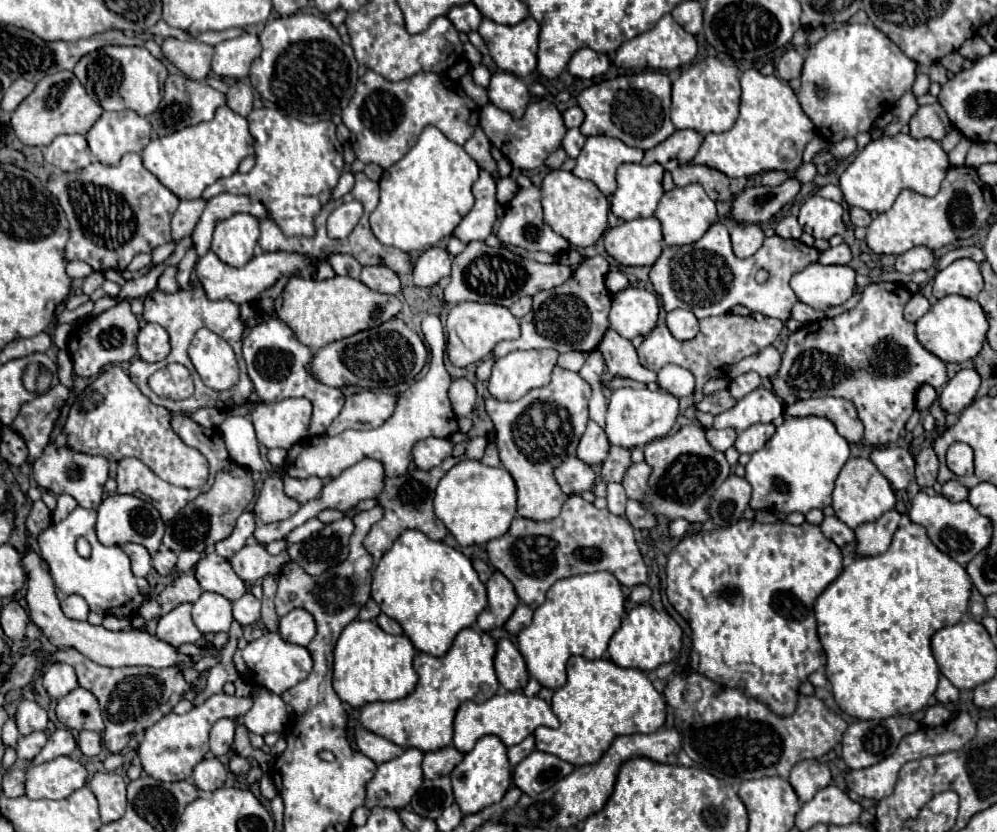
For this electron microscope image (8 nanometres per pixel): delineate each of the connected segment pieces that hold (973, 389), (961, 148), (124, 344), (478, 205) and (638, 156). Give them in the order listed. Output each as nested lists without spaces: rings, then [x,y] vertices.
[[[963,369],[959,371],[941,391],[939,391],[939,403],[945,413],[961,413],[971,401],[975,399],[979,391],[981,379],[975,369]]]
[[[963,137],[954,151],[949,153],[949,163],[953,165],[953,167],[963,167],[965,165],[965,155],[970,148],[971,142]]]
[[[121,301],[113,309],[103,311],[91,321],[83,321],[71,331],[69,347],[67,347],[73,359],[75,373],[81,377],[93,377],[93,375],[99,375],[99,371],[109,363],[131,361],[137,353],[137,345],[135,345],[137,333],[139,333],[139,321],[131,311],[129,301]]]
[[[481,169],[479,179],[473,185],[473,195],[475,195],[475,205],[469,215],[463,217],[463,221],[455,229],[455,237],[461,239],[463,243],[469,241],[483,241],[487,235],[491,235],[493,225],[497,221],[495,217],[495,179],[491,177],[489,171]]]
[[[589,137],[577,157],[573,173],[579,179],[593,181],[603,195],[611,195],[615,185],[615,171],[623,163],[641,163],[643,151],[625,145],[613,137]]]

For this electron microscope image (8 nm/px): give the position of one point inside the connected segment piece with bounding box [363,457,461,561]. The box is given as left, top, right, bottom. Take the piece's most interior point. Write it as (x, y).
(408, 499)

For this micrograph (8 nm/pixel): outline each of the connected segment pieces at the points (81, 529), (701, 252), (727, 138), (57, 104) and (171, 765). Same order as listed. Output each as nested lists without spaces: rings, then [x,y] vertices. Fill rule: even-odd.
[[[75,507],[73,513],[63,519],[61,523],[53,523],[39,535],[39,549],[41,557],[47,561],[51,577],[55,581],[57,597],[63,601],[69,595],[81,595],[89,609],[105,615],[117,615],[117,617],[133,617],[143,603],[149,601],[149,583],[147,579],[141,579],[141,591],[139,591],[139,579],[131,571],[129,557],[121,547],[105,547],[97,541],[95,535],[95,519],[97,513],[93,509]],[[79,537],[85,537],[91,545],[91,557],[83,559],[75,551],[75,541]]]
[[[715,223],[697,243],[683,247],[665,245],[649,271],[649,281],[653,283],[653,291],[665,311],[689,309],[697,319],[705,319],[709,315],[727,313],[735,305],[745,305],[753,313],[787,321],[793,303],[797,303],[797,295],[789,287],[789,279],[793,273],[799,273],[805,269],[805,265],[815,263],[817,259],[819,251],[815,247],[807,247],[803,241],[783,239],[777,235],[767,237],[755,255],[739,259],[731,249],[727,227],[723,223]],[[759,269],[769,273],[769,279],[763,285],[755,281]]]
[[[749,69],[749,71],[743,73],[741,89],[743,89],[743,93],[741,93],[741,109],[739,109],[739,117],[737,117],[735,125],[725,133],[709,133],[709,135],[705,135],[705,141],[703,141],[697,157],[693,159],[693,163],[717,169],[717,171],[725,173],[727,177],[753,177],[753,175],[759,175],[763,171],[795,173],[795,169],[803,163],[801,157],[803,157],[805,145],[815,137],[813,121],[801,109],[801,105],[797,101],[797,95],[779,77],[761,75],[757,69]]]
[[[59,71],[49,77],[43,77],[31,95],[27,95],[19,107],[11,113],[11,127],[23,145],[49,145],[57,135],[63,133],[79,133],[85,135],[93,123],[101,117],[103,109],[97,101],[93,101],[81,81],[73,75],[73,71]]]
[[[225,693],[211,695],[205,703],[193,707],[185,715],[169,713],[149,729],[139,743],[139,757],[145,773],[159,781],[189,779],[193,767],[209,751],[209,729],[221,717],[243,717],[251,709],[251,697],[229,697]]]

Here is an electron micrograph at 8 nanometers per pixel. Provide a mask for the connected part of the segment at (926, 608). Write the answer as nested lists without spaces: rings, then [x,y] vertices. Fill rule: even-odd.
[[[917,523],[899,527],[891,547],[883,555],[855,557],[815,601],[817,633],[827,657],[825,675],[839,709],[857,719],[885,719],[927,707],[939,679],[939,667],[931,653],[931,635],[961,621],[969,605],[969,595],[971,581],[967,571],[941,553]]]

